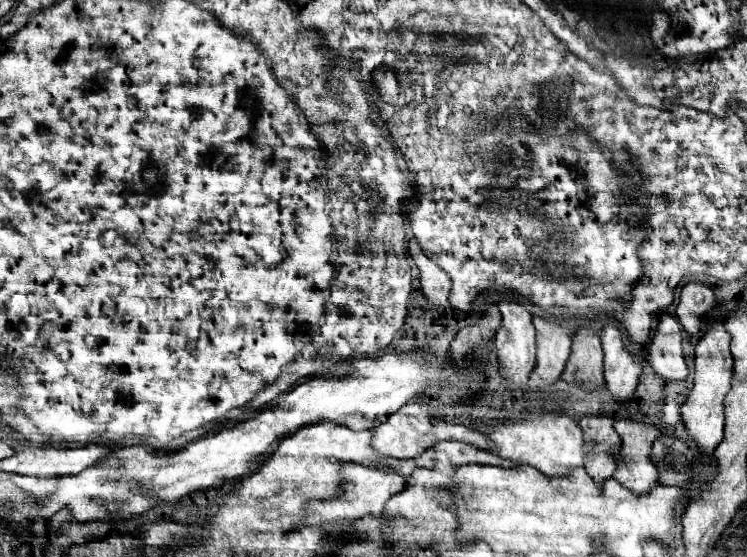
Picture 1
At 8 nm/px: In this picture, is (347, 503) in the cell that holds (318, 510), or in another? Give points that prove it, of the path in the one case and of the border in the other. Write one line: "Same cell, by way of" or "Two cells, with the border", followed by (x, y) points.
Same cell, by way of (332, 512)

